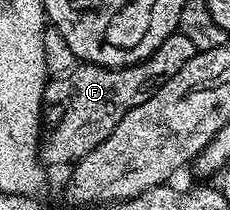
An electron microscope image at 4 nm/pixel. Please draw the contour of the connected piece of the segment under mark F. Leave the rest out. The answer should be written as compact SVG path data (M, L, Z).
M177 32L166 36L166 40L162 40L156 53L151 54L147 60L133 66L106 68L105 66L76 64L69 74L64 74L61 78L53 77L44 87L44 100L48 104L60 102L60 123L49 134L47 131L38 150L39 161L48 168L64 165L67 167L69 164L79 162L94 148L98 148L98 144L102 144L102 140L106 140L106 136L110 136L110 132L114 132L114 128L118 128L118 120L122 120L122 116L126 116L126 112L130 112L130 108L138 108L138 104L150 100L150 96L154 96L156 89L162 84L166 84L166 80L170 80L170 76L174 76L174 72L179 72L189 60L194 60L197 52L194 43L185 34Z

